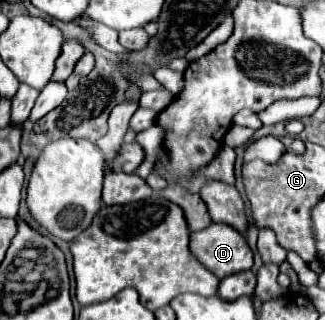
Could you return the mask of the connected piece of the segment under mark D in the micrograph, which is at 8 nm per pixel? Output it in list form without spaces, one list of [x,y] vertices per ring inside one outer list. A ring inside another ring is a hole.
[[[210,224],[204,230],[190,232],[190,252],[194,254],[196,260],[200,260],[202,266],[206,266],[220,280],[226,278],[226,276],[230,276],[230,274],[250,270],[252,262],[254,262],[254,256],[252,256],[252,250],[248,246],[246,238],[242,234],[238,234],[228,224]]]

